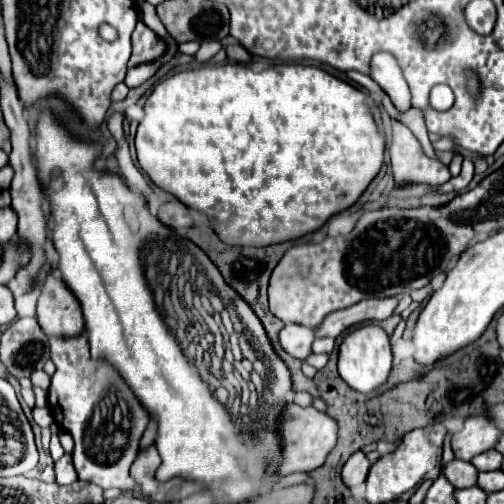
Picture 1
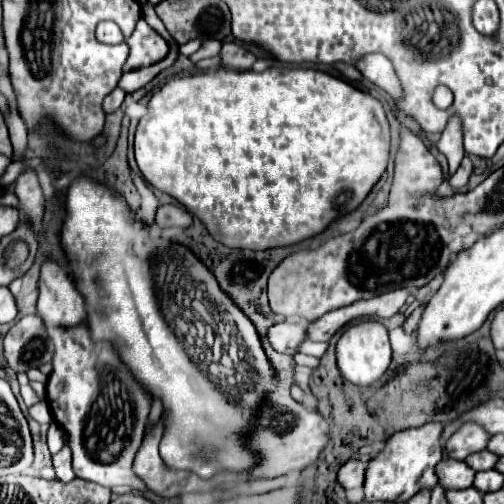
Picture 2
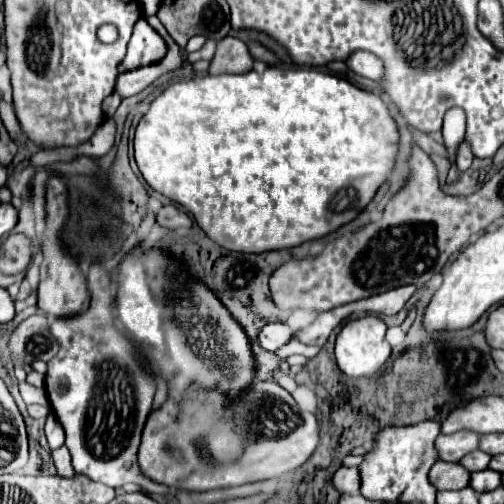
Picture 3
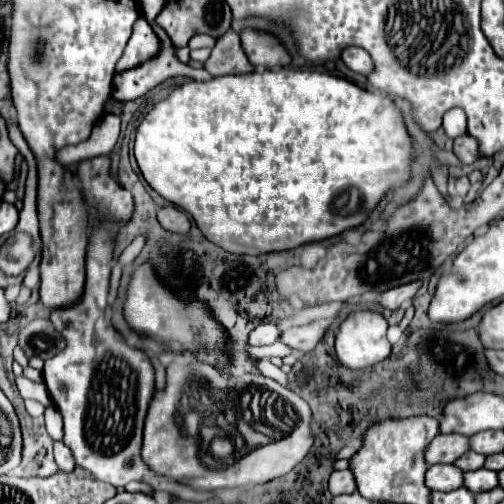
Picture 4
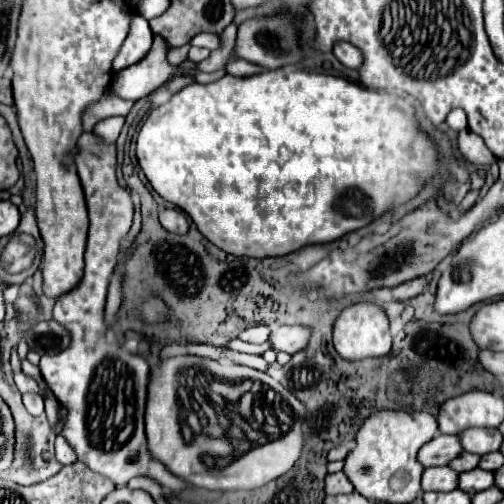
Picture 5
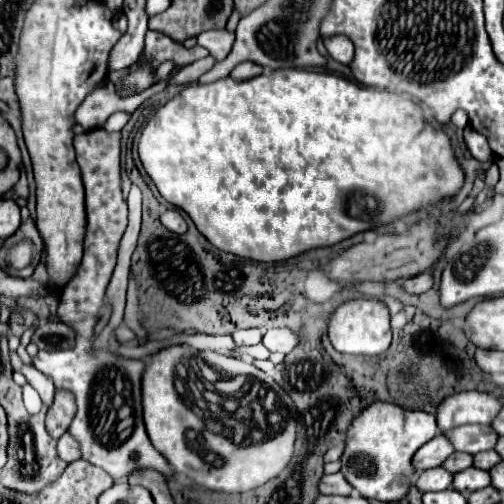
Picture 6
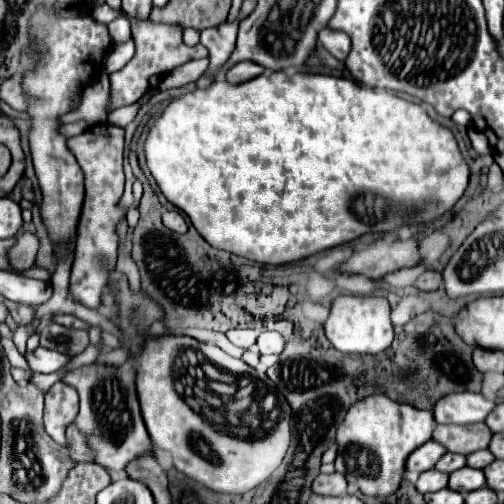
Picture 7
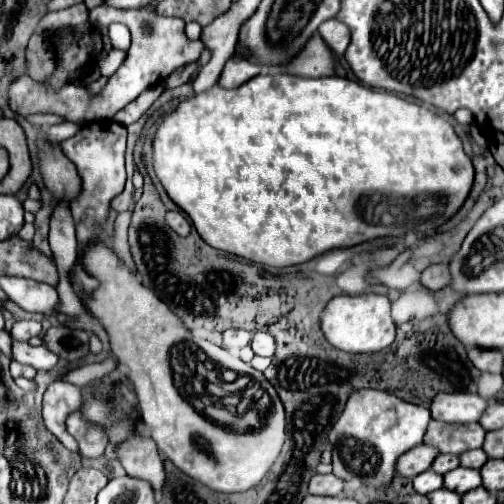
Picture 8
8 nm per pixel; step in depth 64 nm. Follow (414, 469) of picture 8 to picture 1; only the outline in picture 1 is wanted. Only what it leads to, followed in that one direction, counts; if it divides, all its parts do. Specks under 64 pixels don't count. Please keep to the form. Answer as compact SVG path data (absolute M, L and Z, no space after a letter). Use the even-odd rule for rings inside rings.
M488 414L470 416L464 428L452 436L452 450L458 460L472 460L474 456L492 450L502 436L502 430Z

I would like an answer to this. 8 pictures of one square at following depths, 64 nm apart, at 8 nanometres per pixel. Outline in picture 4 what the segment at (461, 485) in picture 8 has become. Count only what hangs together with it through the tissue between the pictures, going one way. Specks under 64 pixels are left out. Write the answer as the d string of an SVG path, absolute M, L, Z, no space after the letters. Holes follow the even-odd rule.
M486 468L474 470L474 472L466 472L464 474L464 486L468 490L472 490L474 494L484 492L484 490L492 490L498 486L498 474Z

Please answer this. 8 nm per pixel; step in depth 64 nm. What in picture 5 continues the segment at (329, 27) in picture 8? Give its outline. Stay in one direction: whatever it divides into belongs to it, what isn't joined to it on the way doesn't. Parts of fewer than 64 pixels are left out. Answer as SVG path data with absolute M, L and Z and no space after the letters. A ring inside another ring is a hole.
M348 42L336 44L334 56L336 56L344 66L348 66L348 68L352 68L352 70L360 70L360 66L364 64L364 54L362 54L362 50L358 50L356 46L352 46L352 44L348 44Z

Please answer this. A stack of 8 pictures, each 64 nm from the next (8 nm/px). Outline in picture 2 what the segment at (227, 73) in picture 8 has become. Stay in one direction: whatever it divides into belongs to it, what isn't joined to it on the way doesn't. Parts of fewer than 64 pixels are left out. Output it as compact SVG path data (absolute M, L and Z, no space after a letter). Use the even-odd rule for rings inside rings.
M224 42L220 56L222 56L222 66L234 70L248 70L256 60L254 54L250 54L244 46L236 42Z

